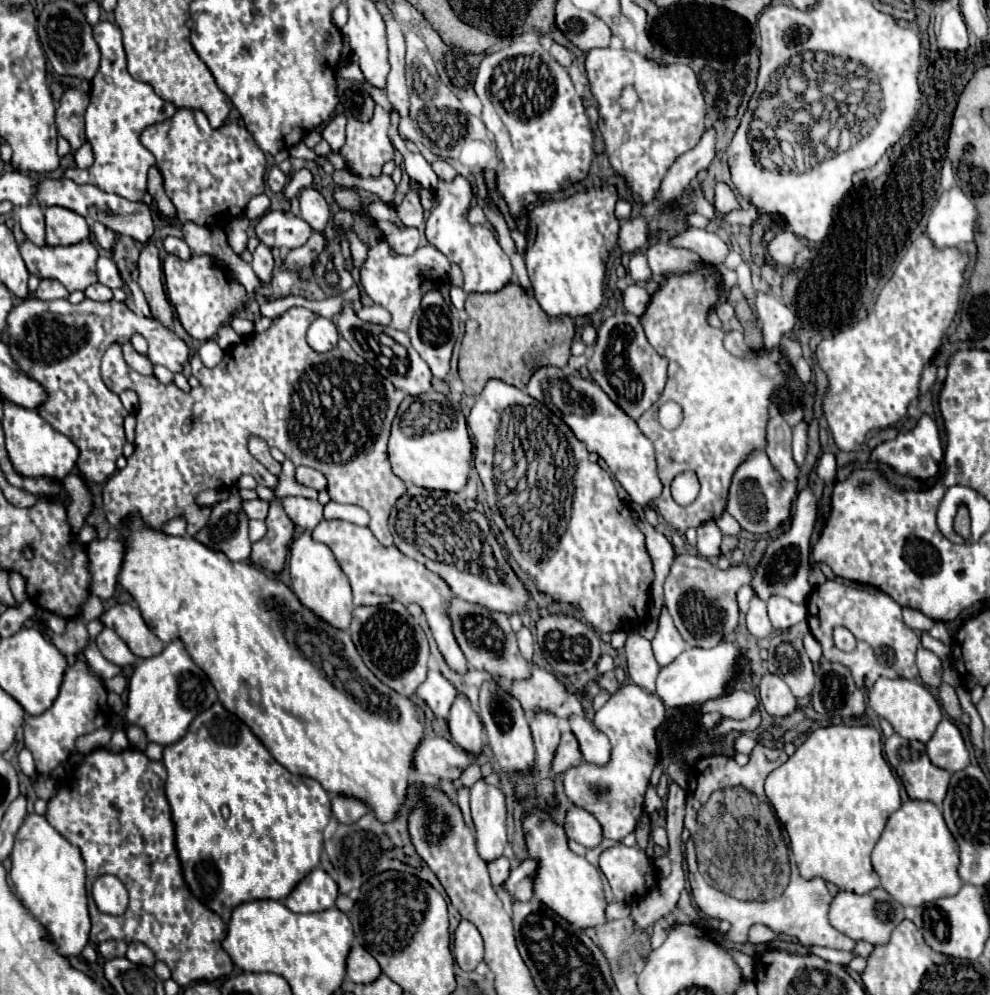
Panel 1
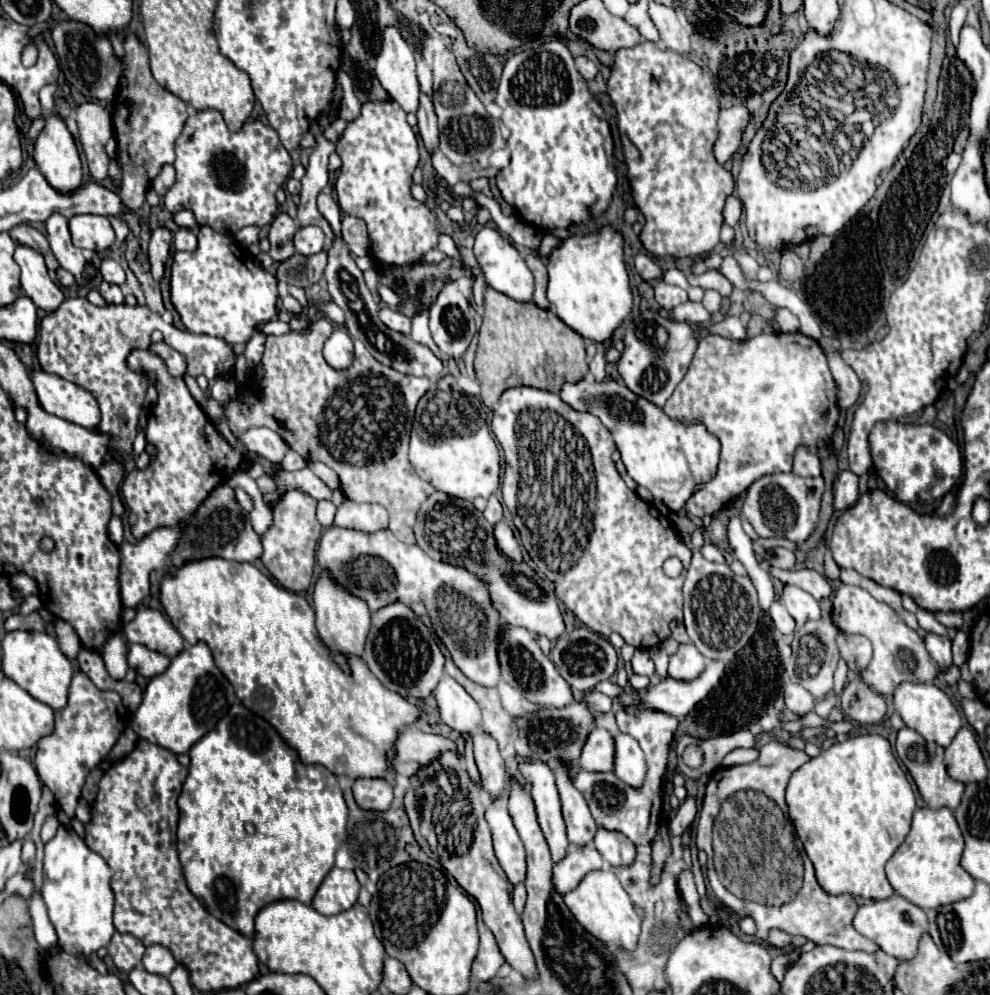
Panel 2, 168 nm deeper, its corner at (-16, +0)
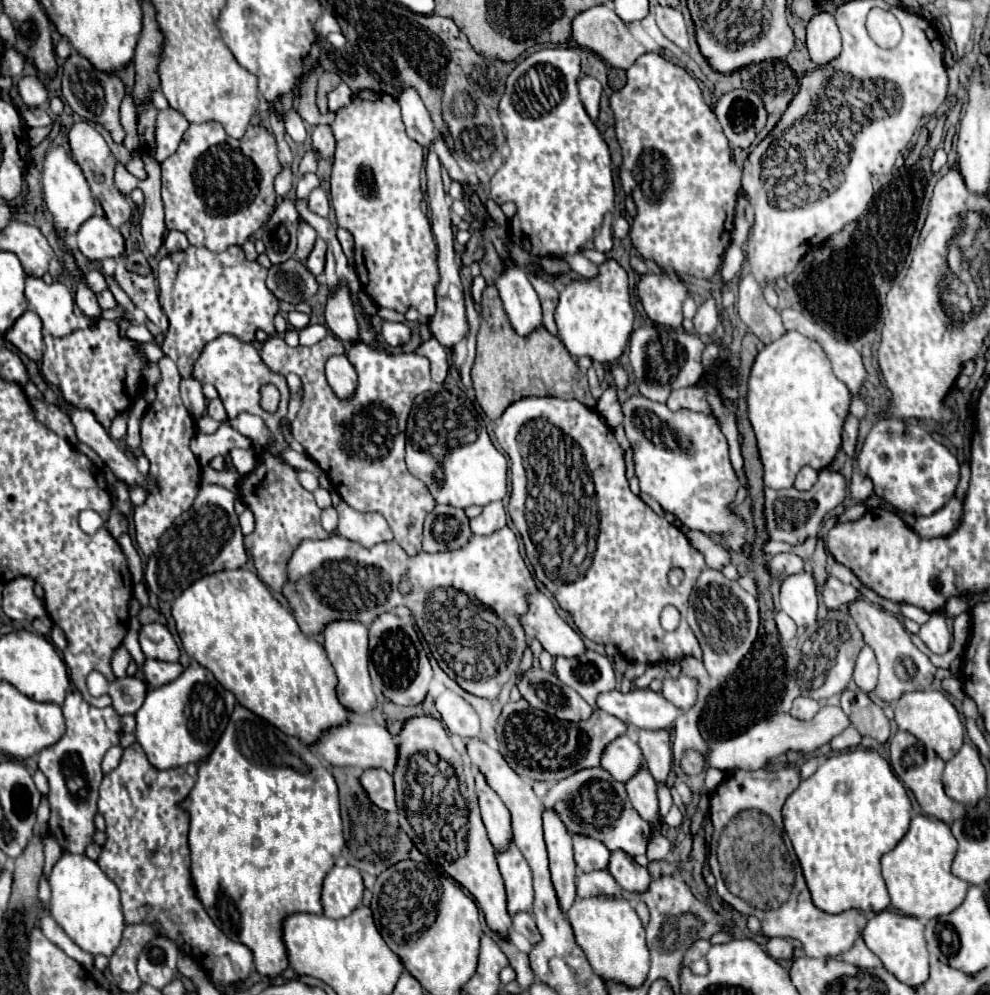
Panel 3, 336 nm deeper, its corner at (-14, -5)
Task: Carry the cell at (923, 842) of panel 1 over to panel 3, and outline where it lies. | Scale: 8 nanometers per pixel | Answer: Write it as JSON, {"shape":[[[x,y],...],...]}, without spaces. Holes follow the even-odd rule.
{"shape":[[[916,815],[910,821],[908,833],[900,843],[882,857],[882,877],[890,893],[890,905],[904,915],[918,919],[934,919],[954,911],[966,897],[968,883],[950,873],[952,859],[956,855],[956,839],[950,835],[950,827],[934,817]]]}

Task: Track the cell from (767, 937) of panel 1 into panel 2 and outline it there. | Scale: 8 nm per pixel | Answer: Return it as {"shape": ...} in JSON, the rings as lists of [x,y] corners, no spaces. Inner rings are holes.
{"shape":[[[770,930],[770,936],[768,936],[768,942],[774,946],[774,948],[778,948],[778,950],[786,950],[786,948],[790,948],[790,934],[786,934],[786,932],[782,932],[782,930]]]}

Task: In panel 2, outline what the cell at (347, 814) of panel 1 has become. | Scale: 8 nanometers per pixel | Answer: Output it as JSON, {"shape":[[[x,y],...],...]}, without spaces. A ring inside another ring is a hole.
{"shape":[[[360,778],[354,782],[354,800],[362,810],[388,810],[392,802],[394,784],[388,780]]]}

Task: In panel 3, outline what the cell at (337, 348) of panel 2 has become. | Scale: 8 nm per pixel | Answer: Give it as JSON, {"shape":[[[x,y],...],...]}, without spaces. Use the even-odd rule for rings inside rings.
{"shape":[[[334,355],[326,363],[326,379],[338,399],[348,401],[356,389],[356,371],[346,355]]]}

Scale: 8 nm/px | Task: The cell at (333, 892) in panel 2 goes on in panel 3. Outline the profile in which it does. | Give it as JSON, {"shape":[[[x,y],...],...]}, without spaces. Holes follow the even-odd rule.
{"shape":[[[334,867],[326,879],[322,889],[322,907],[324,915],[330,919],[348,917],[360,903],[364,895],[362,875],[356,867]]]}

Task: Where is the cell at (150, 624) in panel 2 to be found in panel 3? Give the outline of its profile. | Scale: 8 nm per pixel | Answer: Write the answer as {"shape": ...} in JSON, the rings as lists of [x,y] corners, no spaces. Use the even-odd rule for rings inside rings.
{"shape":[[[148,623],[140,629],[140,647],[146,655],[146,659],[158,659],[158,661],[178,661],[180,649],[162,623]]]}

